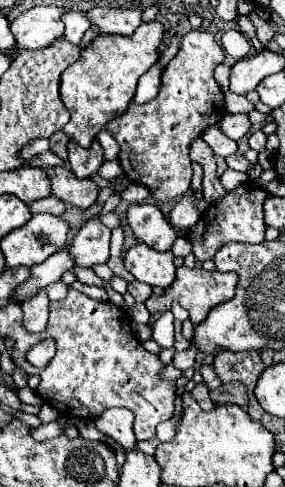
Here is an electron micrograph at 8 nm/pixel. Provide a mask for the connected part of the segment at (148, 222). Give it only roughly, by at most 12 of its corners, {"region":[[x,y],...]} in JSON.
{"region":[[130,205],[134,237],[156,251],[176,239],[156,205]]}

